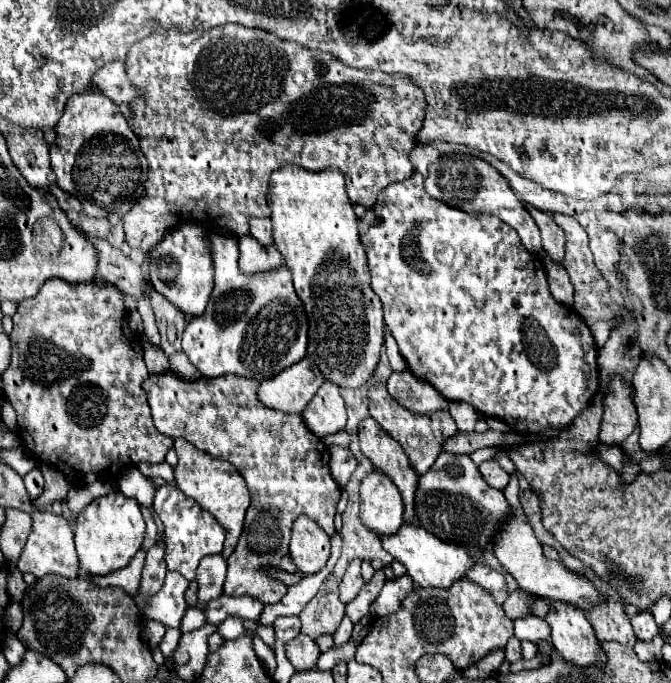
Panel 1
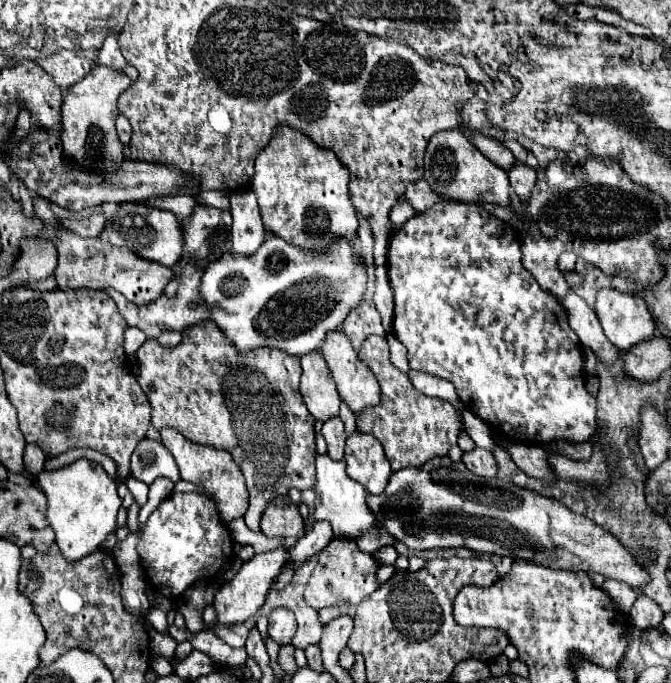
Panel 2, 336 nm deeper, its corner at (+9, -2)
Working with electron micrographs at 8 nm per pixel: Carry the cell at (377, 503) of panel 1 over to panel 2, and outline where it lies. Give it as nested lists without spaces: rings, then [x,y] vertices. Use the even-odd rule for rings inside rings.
[[[355,433],[345,443],[345,463],[347,475],[359,481],[369,493],[379,495],[385,491],[391,465],[383,453],[381,443],[369,433]]]

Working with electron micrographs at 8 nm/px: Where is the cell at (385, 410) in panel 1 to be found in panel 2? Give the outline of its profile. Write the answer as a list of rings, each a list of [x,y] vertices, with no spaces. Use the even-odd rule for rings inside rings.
[[[367,337],[359,351],[359,359],[373,371],[375,379],[381,385],[381,405],[365,409],[357,419],[357,427],[359,431],[373,433],[379,439],[393,471],[405,467],[421,467],[433,457],[447,455],[449,449],[457,445],[457,439],[463,429],[461,415],[451,403],[419,393],[411,385],[407,375],[391,365],[385,337]]]

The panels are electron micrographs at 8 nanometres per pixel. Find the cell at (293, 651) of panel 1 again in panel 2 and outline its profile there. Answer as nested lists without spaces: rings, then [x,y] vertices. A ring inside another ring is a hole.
[[[279,607],[275,609],[271,615],[269,615],[269,637],[279,643],[281,647],[283,645],[289,645],[295,637],[295,629],[297,629],[297,623],[295,623],[295,615],[285,609],[285,607]]]

